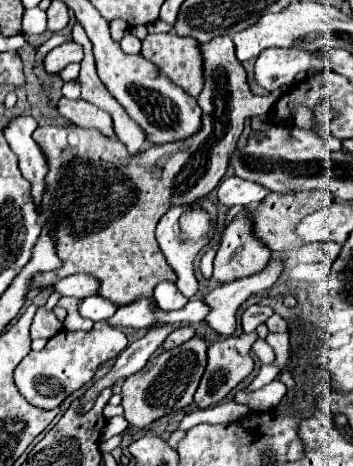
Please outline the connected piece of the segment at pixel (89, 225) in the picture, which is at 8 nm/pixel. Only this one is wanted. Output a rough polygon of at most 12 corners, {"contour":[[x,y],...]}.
{"contour":[[229,35],[203,43],[203,127],[131,155],[43,125],[41,217],[63,265],[123,307],[177,281],[159,217],[209,195],[249,91]]}

